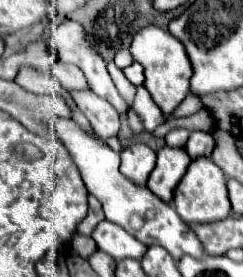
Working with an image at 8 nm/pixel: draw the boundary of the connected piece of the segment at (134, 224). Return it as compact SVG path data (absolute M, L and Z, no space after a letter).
M52 118L50 126L56 132L56 136L64 142L68 152L72 154L72 160L76 162L88 192L100 200L106 220L122 226L128 234L132 234L136 240L140 240L146 246L158 244L158 246L166 248L176 260L180 260L184 254L190 254L192 258L206 256L206 250L204 250L202 242L198 242L196 232L184 220L180 220L174 206L156 198L156 194L152 194L146 186L136 186L134 182L130 182L128 178L124 178L120 174L120 170L118 170L120 154L118 152L114 152L106 142L100 142L100 140L94 140L92 136L88 136L72 120Z

